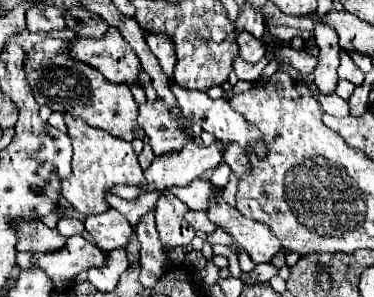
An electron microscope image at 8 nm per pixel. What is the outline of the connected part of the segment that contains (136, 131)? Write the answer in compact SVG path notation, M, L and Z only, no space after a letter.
M44 39L26 55L24 71L38 105L48 105L52 111L60 111L74 119L84 119L90 127L100 127L124 141L132 141L136 137L142 139L142 127L136 123L138 103L134 101L132 91L126 89L126 85L110 85L98 69L84 61L66 59L66 55L70 55L68 41L62 39Z

